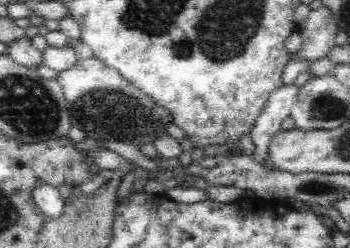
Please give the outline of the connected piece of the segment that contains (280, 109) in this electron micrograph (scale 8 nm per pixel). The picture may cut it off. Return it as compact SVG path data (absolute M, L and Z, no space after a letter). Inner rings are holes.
M293 84L275 89L254 121L254 127L249 133L254 145L250 156L258 165L266 165L265 161L270 156L272 137L281 130L282 122L290 115L298 90L299 88Z

